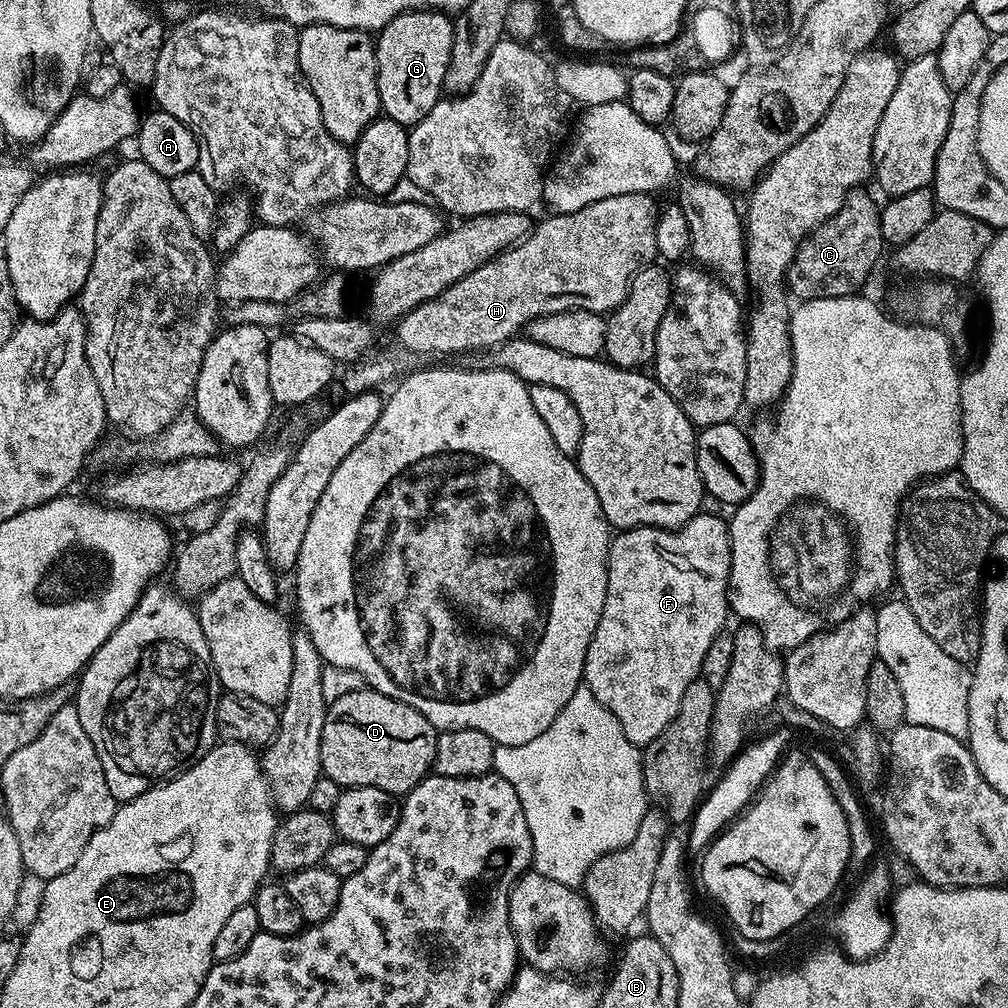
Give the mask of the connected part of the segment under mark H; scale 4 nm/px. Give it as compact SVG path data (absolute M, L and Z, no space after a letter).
M646 192L620 194L602 198L598 202L590 202L590 206L582 206L582 210L577 212L549 215L549 220L544 220L541 224L539 221L520 243L500 252L490 262L478 266L478 270L466 274L466 278L454 282L454 286L442 290L442 294L422 302L417 308L400 317L395 325L396 344L390 345L385 352L377 351L343 369L345 390L348 394L355 394L379 389L379 384L386 383L391 376L399 377L413 371L417 367L416 356L448 356L451 352L472 352L475 348L497 348L499 344L511 340L531 320L548 312L615 312L617 306L626 298L632 277L641 268L651 265L658 256L658 204L652 200L655 199Z

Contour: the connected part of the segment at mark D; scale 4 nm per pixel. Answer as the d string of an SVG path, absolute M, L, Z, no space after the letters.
M365 687L358 690L354 694L345 694L343 698L338 698L338 702L329 704L328 713L326 714L326 722L322 726L322 762L320 770L323 775L334 778L334 782L338 782L341 789L360 788L360 787L377 787L378 790L389 792L395 798L403 797L414 786L418 786L425 776L429 775L432 767L432 759L434 758L434 750L436 749L436 737L438 730L430 721L418 710L414 710L414 706L406 706L406 702L398 702L394 698L390 698L381 692L375 692L373 688Z

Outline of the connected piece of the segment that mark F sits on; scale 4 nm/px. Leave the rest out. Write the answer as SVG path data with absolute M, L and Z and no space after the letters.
M707 510L701 511L692 517L682 528L669 530L667 528L629 528L621 531L620 536L608 545L608 581L606 582L606 602L602 606L602 618L598 618L598 626L594 630L594 638L586 650L586 662L584 663L583 683L587 684L589 690L618 718L622 726L622 734L630 738L630 742L637 746L643 746L654 742L666 726L678 714L678 706L682 706L682 694L686 694L686 686L694 682L700 676L702 658L706 658L706 649L714 638L725 631L724 619L729 619L730 609L728 606L728 575L732 565L732 551L728 538L728 526L725 517L711 516Z

